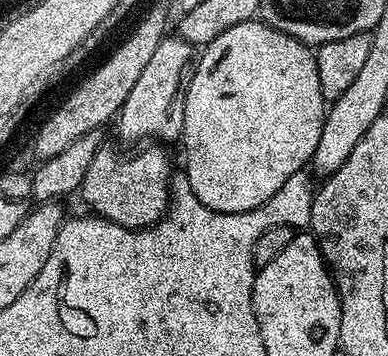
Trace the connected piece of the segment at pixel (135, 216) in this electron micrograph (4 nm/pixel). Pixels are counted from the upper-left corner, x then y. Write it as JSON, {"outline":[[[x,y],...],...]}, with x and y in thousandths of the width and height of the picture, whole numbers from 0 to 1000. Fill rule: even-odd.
{"outline":[[[268,410],[240,433],[229,478],[219,478],[209,553],[242,604],[314,640],[379,640],[428,604],[441,570],[441,438],[420,410],[369,410],[314,427]],[[358,424],[361,427],[348,427]]]}

